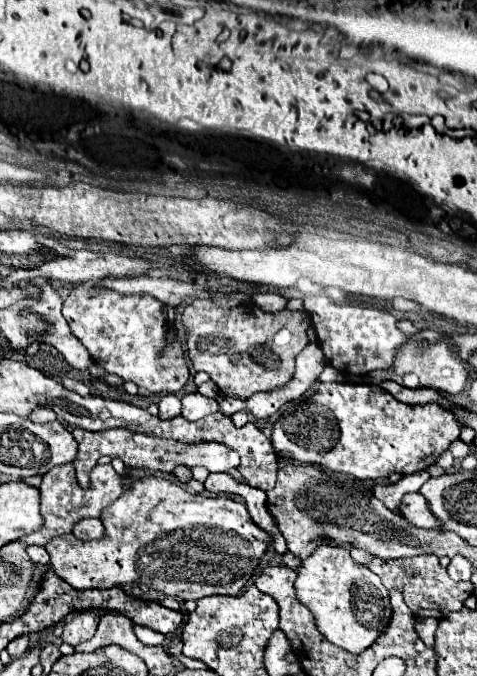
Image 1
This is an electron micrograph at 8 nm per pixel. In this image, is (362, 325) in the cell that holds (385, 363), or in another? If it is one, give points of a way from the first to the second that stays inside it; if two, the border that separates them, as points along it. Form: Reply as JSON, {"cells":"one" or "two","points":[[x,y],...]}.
{"cells":"one","points":[[378,338],[369,332]]}

